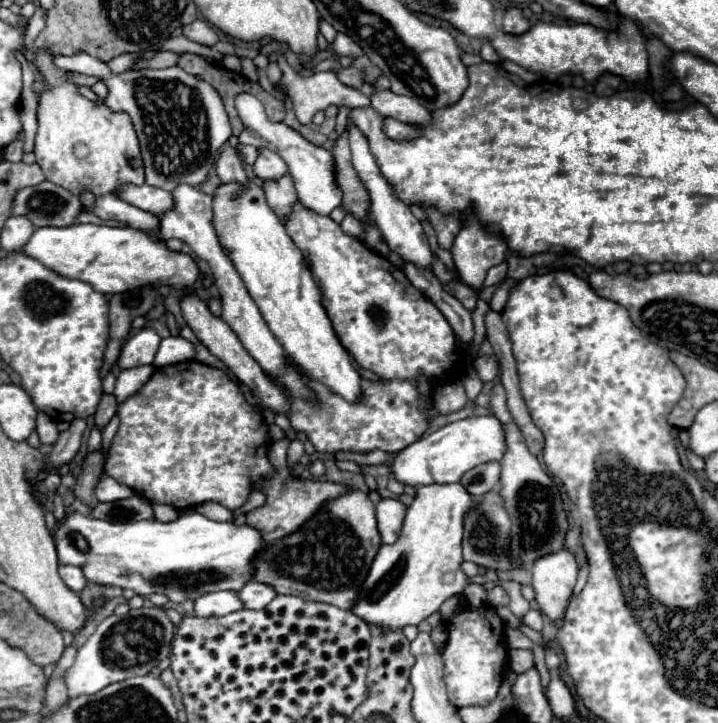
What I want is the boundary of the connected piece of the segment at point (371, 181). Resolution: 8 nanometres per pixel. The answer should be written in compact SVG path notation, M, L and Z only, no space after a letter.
M348 117L346 131L348 131L350 153L352 153L352 167L356 169L358 179L362 181L362 185L364 185L366 191L368 191L368 197L370 197L370 213L372 213L374 223L378 225L378 229L380 229L384 241L386 241L388 247L390 247L396 255L400 255L404 261L410 261L410 263L414 263L414 265L418 265L418 267L430 267L430 265L432 265L432 251L430 251L428 239L426 239L426 235L424 235L424 231L422 231L420 221L412 215L410 207L394 195L392 185L382 177L380 167L378 167L374 155L370 153L368 139L366 139L366 135L356 127L356 123L352 121L352 117Z

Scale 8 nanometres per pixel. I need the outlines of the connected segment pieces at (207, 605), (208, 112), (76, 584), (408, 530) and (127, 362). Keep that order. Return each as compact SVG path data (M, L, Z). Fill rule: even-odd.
M218 591L208 593L194 601L194 611L198 617L212 617L212 615L228 615L234 611L242 611L244 603L236 597L234 591Z
M88 53L74 57L56 55L54 65L68 71L98 75L108 85L108 109L114 113L128 113L132 119L142 149L148 185L172 191L182 183L192 187L206 183L218 151L232 135L222 97L208 85L208 81L198 79L180 67L130 69L112 75L104 61L98 61Z
M60 565L60 577L72 591L80 591L88 583L82 569L74 565Z
M460 483L418 487L416 497L408 507L400 539L380 547L352 613L366 623L398 629L418 625L436 613L446 599L462 595L470 585L468 575L462 571L464 513L468 513L472 505L476 505L474 497L468 497Z
M142 329L138 335L132 335L122 347L120 357L118 357L118 367L126 371L140 365L152 365L158 345L160 345L160 337L156 335L156 331Z

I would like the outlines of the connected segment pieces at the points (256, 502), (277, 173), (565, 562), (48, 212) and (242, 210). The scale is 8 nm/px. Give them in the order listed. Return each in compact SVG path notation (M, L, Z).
M257 489L252 490L249 495L249 499L244 504L244 506L233 512L234 517L237 517L241 514L247 514L252 509L262 506L265 501L266 501L266 497L260 490Z
M260 149L260 155L254 163L254 173L262 181L278 181L288 173L288 165L284 165L284 159L268 149Z
M570 551L542 557L532 567L532 587L540 611L558 621L564 617L568 601L572 599L578 577L578 563Z
M42 181L14 195L12 215L24 215L34 227L68 227L80 213L80 199L60 185Z
M236 183L220 185L214 195L214 227L220 243L228 247L230 259L248 293L254 297L270 331L280 341L292 363L300 367L308 379L326 385L330 393L356 403L362 395L362 377L352 365L346 347L334 333L318 285L300 249L268 207L262 187L250 183L250 187L242 191Z

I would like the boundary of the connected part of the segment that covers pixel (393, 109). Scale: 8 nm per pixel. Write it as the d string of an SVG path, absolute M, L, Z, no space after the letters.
M376 91L372 95L372 107L382 117L394 117L404 123L418 123L418 125L430 125L432 115L428 109L424 109L416 99L396 95L392 91Z

